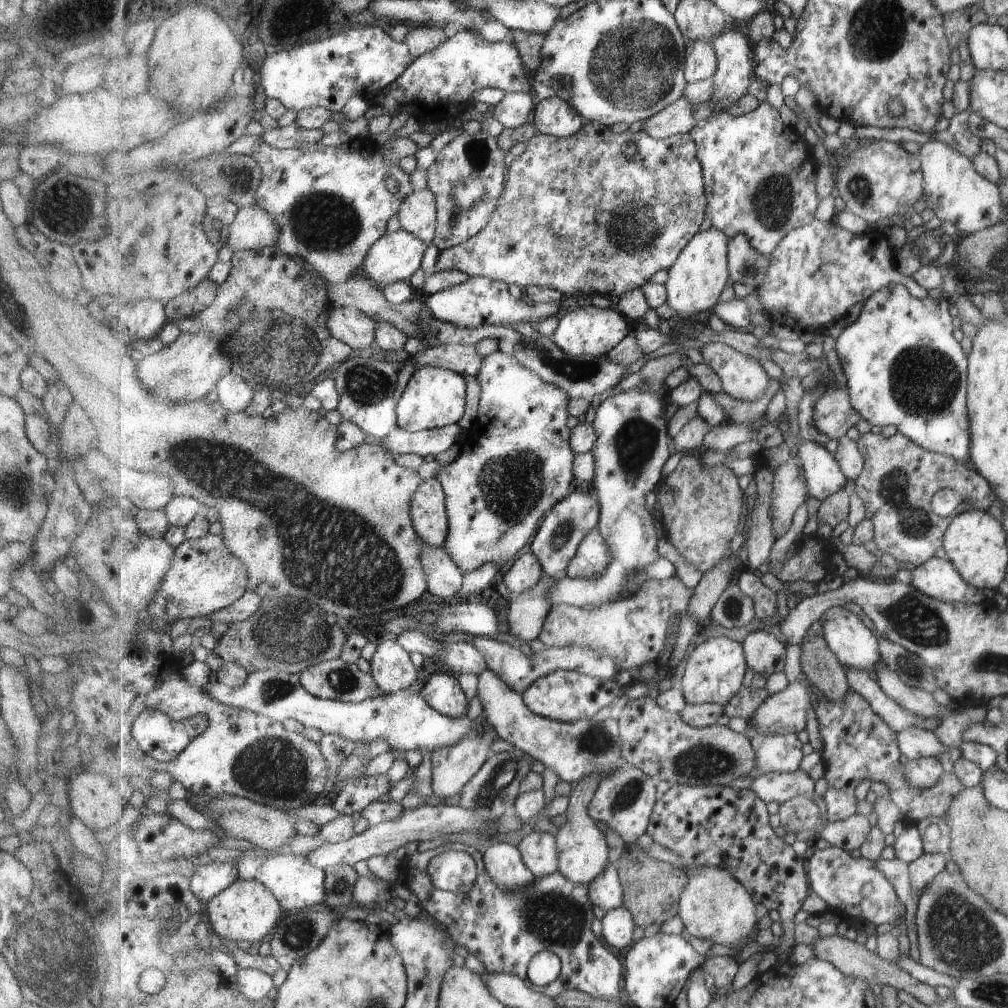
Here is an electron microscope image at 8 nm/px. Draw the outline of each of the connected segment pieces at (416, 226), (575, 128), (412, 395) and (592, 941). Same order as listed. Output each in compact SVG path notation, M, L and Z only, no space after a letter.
M430 189L414 191L407 196L397 217L402 230L431 245L437 231L437 196Z
M561 98L538 100L533 119L538 133L569 138L585 126L585 118L571 104Z
M421 366L409 379L396 408L398 426L410 432L434 430L456 424L465 416L467 382L465 376L445 368Z
M451 844L426 852L415 851L407 865L407 888L421 911L433 916L448 931L456 943L484 965L489 973L507 973L528 981L527 968L535 954L549 951L562 962L562 971L555 981L537 988L545 996L557 998L565 990L581 990L595 998L617 1000L625 990L625 966L593 932L593 902L589 885L575 883L561 872L541 876L527 891L507 892L487 874L484 858L477 860L479 878L468 893L438 890L428 876L430 861L448 851L469 852L473 858L481 852L474 846Z

